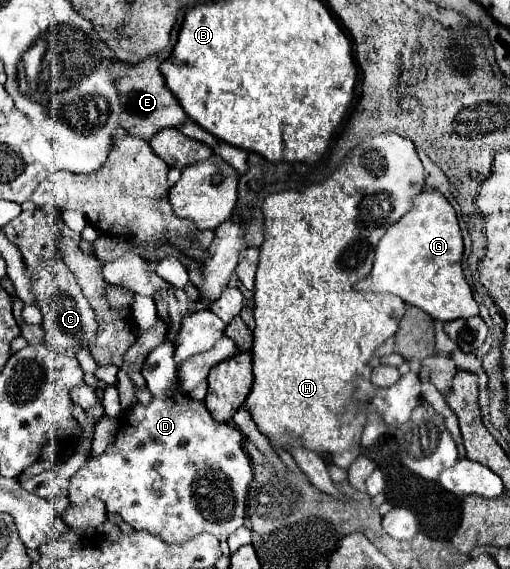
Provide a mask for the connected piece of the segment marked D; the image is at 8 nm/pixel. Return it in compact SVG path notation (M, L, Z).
M175 379L167 391L153 397L149 405L137 405L133 407L133 413L123 413L119 417L115 441L103 455L89 457L71 477L69 501L79 505L79 501L97 497L107 505L109 513L119 513L133 529L143 529L167 543L185 541L199 533L211 533L219 541L225 541L245 523L245 503L251 477L253 469L243 451L243 435L239 429L213 421L205 403L191 399Z

